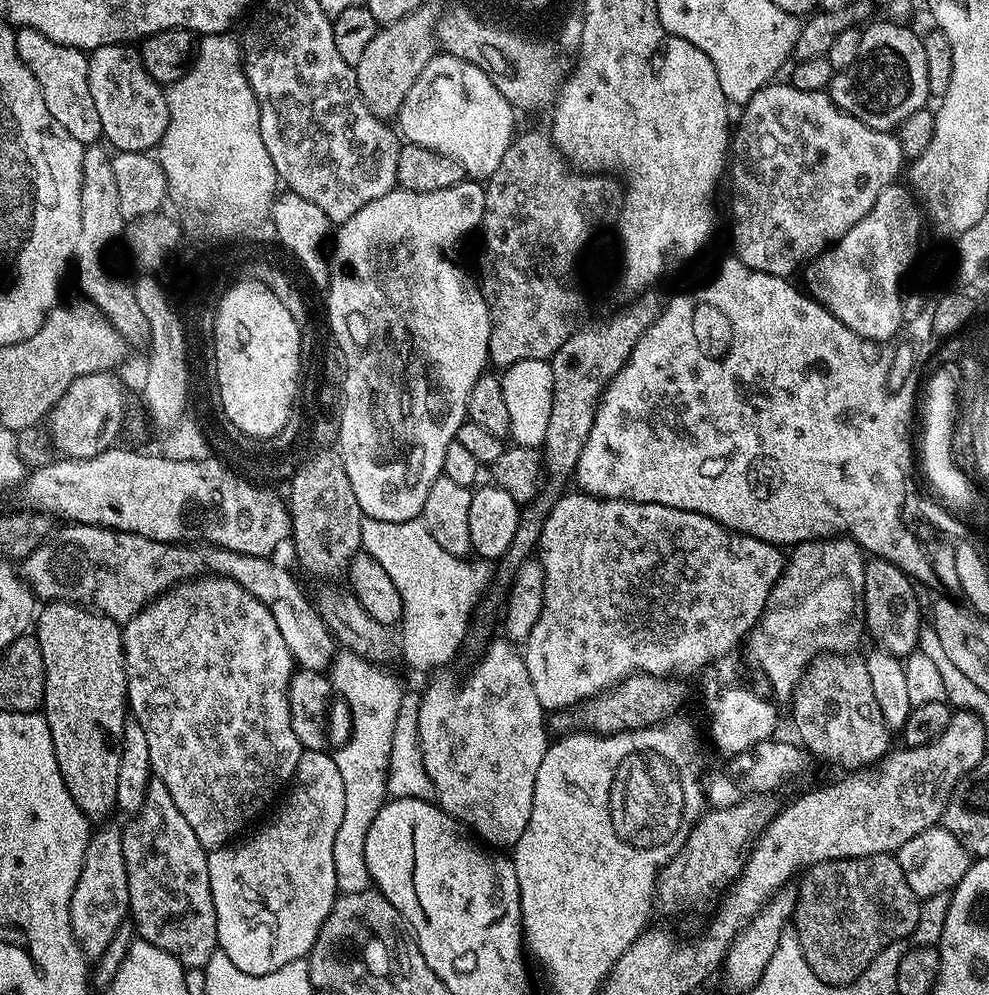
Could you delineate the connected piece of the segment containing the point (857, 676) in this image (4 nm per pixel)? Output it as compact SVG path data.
M856 654L816 657L808 665L790 701L792 724L800 735L799 743L813 757L821 756L844 768L840 770L859 770L884 759L890 751L888 743L893 736L882 718L882 710L878 710L867 659L863 655L852 655Z

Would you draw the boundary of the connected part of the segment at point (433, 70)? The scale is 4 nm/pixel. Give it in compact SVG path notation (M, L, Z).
M437 54L428 63L426 70L418 74L418 82L410 86L410 94L406 94L406 102L402 102L400 107L398 132L409 144L426 146L426 150L434 150L462 162L469 177L484 182L494 174L494 170L498 170L502 154L506 154L506 150L512 145L514 133L517 131L515 115L517 113L512 103L502 98L502 94L498 94L494 82L490 82L490 78L486 78L486 74L478 70L478 66L462 58Z

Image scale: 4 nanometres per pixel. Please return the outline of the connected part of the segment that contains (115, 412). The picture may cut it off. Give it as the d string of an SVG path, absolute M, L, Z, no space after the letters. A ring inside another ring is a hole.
M111 371L86 374L74 382L58 398L46 417L46 431L52 439L52 447L61 457L70 460L94 458L117 443L126 428L124 412L124 388Z

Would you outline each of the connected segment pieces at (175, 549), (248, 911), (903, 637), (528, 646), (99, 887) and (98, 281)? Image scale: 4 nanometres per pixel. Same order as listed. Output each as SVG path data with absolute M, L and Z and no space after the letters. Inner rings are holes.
M68 522L63 527L22 562L22 575L41 601L88 602L92 596L90 604L95 611L123 626L142 611L149 600L155 600L177 582L199 577L207 569L209 573L238 581L267 606L270 614L274 614L274 622L278 622L286 646L290 646L293 661L300 668L324 672L331 665L334 659L332 632L319 616L317 605L304 597L299 582L272 558L212 546L207 549L207 560L205 549L200 546L163 544L93 524ZM207 564L208 568L204 568Z
M324 750L319 752L301 751L296 773L293 774L290 781L290 787L287 789L283 799L279 801L279 804L281 803L280 809L257 832L250 833L251 831L249 831L243 838L224 844L220 848L211 849L208 852L210 890L214 898L216 925L218 926L216 943L219 951L224 952L226 958L230 958L230 962L234 962L234 966L238 966L238 970L242 970L246 974L254 974L255 976L270 974L274 970L286 966L286 962L305 959L308 951L311 950L318 938L318 930L322 930L322 922L326 922L326 918L336 901L338 889L336 887L336 879L334 878L334 838L338 835L338 825L342 823L342 810L346 810L346 790L342 786L342 773L336 765L335 755L328 753L327 756L326 753L327 751Z
M871 557L864 565L864 617L865 627L876 638L881 651L905 659L917 651L920 631L924 627L917 587L900 567L889 560Z
M579 490L569 491L561 496L554 510L542 526L538 545L538 561L544 571L544 605L541 616L534 623L529 638L522 645L522 655L530 682L534 682L534 694L546 710L552 708L575 709L581 702L599 692L605 692L625 680L628 676L647 674L665 678L682 678L684 674L704 668L707 664L715 665L733 651L736 643L743 641L760 620L770 592L784 574L786 556L777 545L767 544L753 536L741 532L729 532L718 522L690 510L678 510L661 504L639 504L633 500L601 500L598 496L589 496Z
M112 822L91 833L86 846L86 858L82 862L82 874L78 886L74 886L74 898L70 898L70 926L74 938L80 944L85 957L95 962L110 946L114 934L125 927L130 916L128 899L128 875L126 874L126 854L122 852L124 834Z
M87 145L83 154L83 180L82 180L82 231L79 235L77 245L73 252L73 265L76 264L78 272L78 286L91 299L91 305L99 309L112 326L127 340L134 338L147 339L149 334L149 324L144 317L142 308L137 303L133 285L124 282L118 277L110 274L104 264L104 250L106 246L118 235L123 233L126 219L120 210L120 196L118 194L118 184L114 177L114 170L111 155L100 145Z

